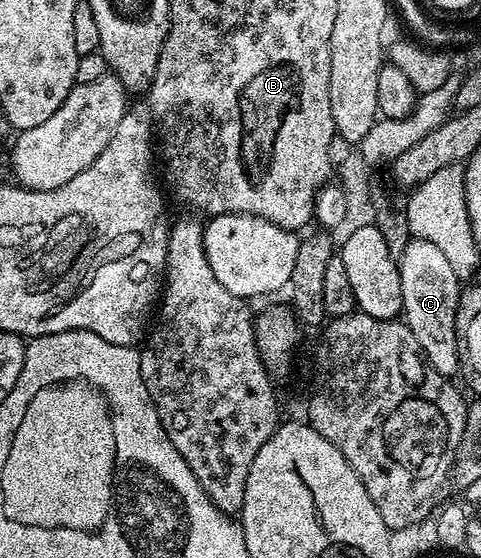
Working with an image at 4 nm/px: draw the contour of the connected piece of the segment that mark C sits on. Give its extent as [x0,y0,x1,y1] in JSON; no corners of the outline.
[396,237,460,376]

